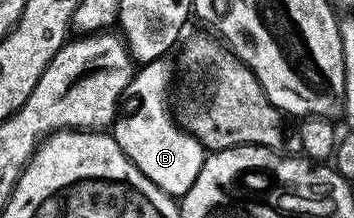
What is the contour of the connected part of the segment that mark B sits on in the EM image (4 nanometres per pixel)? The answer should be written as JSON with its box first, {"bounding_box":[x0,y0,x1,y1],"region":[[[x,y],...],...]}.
{"bounding_box":[111,58,207,198],"region":[[[162,58],[140,65],[125,91],[125,96],[137,105],[126,116],[125,113],[118,115],[111,125],[111,134],[115,142],[119,142],[119,150],[123,150],[123,154],[127,154],[127,158],[131,158],[131,162],[135,162],[135,166],[143,170],[143,174],[147,174],[159,190],[180,198],[191,190],[192,180],[199,178],[207,149],[177,123],[171,111],[171,85],[174,80],[175,64],[172,59]]]}

